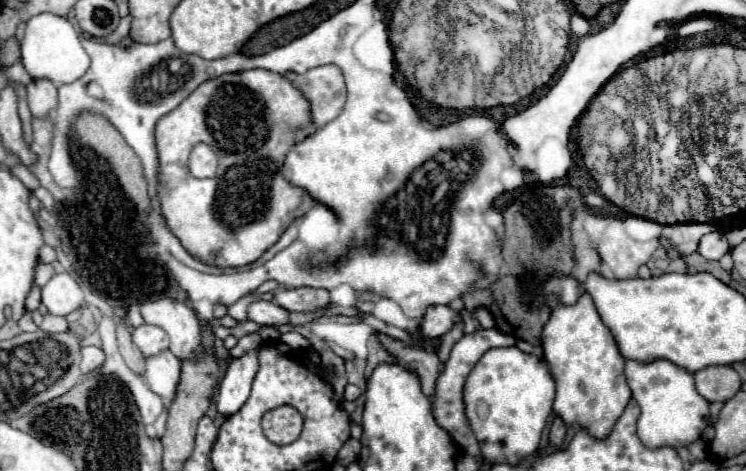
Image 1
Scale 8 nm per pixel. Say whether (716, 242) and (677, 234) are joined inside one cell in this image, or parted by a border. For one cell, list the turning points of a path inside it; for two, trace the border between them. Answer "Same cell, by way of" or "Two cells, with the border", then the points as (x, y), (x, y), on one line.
Two cells, with the border (698, 252), (699, 243), (701, 242), (701, 239), (707, 233), (719, 231)

